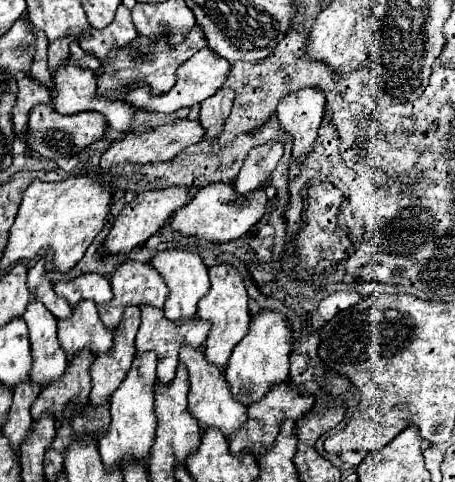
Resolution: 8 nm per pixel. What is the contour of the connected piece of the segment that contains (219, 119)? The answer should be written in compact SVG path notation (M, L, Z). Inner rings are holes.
M220 88L214 96L210 96L200 104L200 122L206 130L208 140L214 140L222 132L222 126L232 108L232 100L234 94L226 88Z

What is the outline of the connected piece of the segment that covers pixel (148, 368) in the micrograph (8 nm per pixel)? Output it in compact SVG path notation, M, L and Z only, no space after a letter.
M142 352L134 356L132 368L128 370L126 378L120 382L116 392L110 398L110 426L104 436L98 440L98 448L102 454L104 466L122 466L126 454L132 454L138 462L148 464L148 452L154 442L156 432L156 416L154 416L154 380L156 380L156 354Z

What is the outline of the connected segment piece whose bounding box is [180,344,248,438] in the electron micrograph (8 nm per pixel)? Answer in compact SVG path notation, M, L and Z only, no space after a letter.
M184 344L184 348L180 348L180 362L186 364L188 374L190 374L188 410L198 420L198 424L202 428L216 426L222 430L222 434L226 438L230 434L234 434L236 430L240 430L240 426L248 420L246 406L240 404L238 400L232 400L232 394L228 392L228 382L224 380L224 370L212 368L212 364L208 364L208 360L204 360L204 348L188 348L188 344Z

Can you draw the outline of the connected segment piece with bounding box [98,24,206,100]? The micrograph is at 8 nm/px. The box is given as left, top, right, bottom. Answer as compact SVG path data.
M192 28L188 32L188 38L184 38L178 46L164 44L164 40L150 42L146 36L138 36L128 48L114 48L108 52L108 60L102 60L102 66L98 70L98 94L108 100L126 100L126 92L138 86L148 86L152 94L164 94L176 84L176 70L180 64L184 64L188 58L192 58L206 42L204 32L198 28Z

